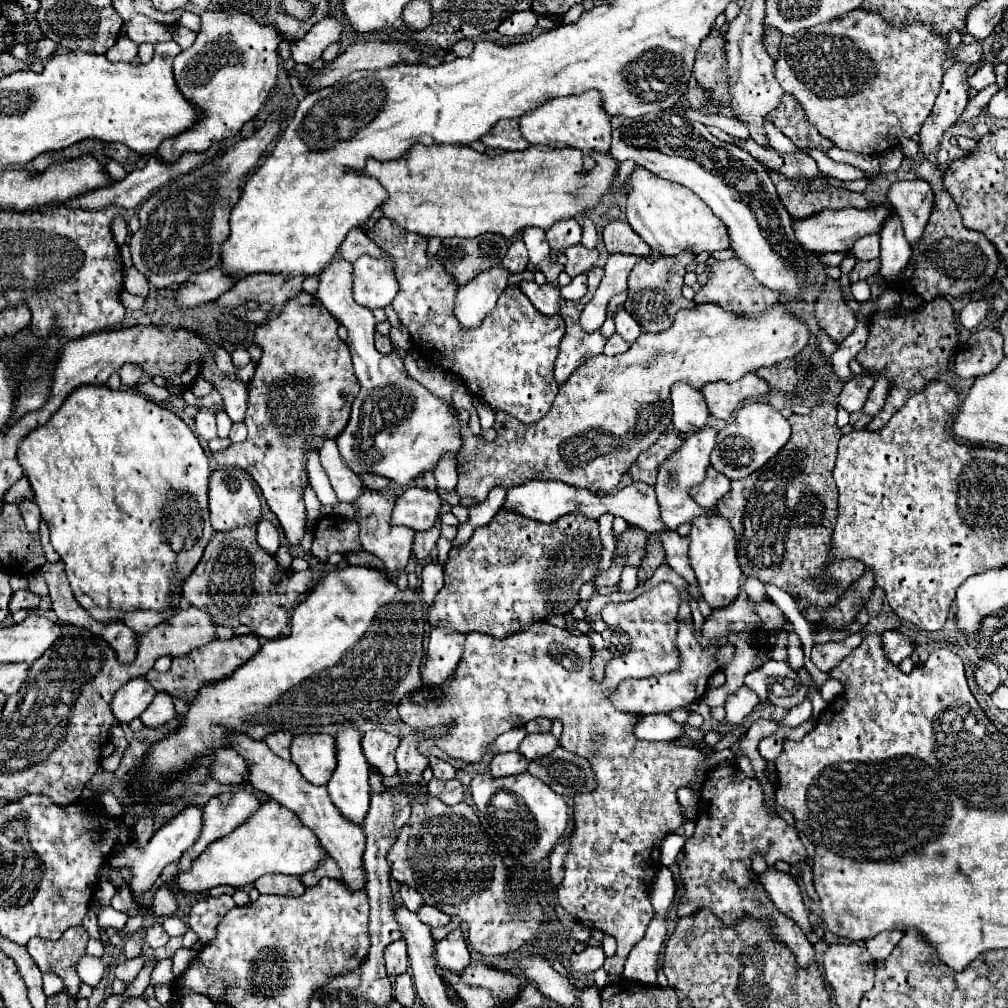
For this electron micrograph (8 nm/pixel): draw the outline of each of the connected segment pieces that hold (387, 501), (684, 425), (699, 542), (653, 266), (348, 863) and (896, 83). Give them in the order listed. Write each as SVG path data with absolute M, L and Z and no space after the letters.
M365 490L361 494L361 498L353 504L357 510L357 522L361 526L361 544L363 550L377 556L383 562L383 574L389 576L391 580L395 580L407 566L409 558L411 558L411 544L413 544L413 530L405 528L405 526L391 526L389 524L389 514L393 510L393 502L395 496L393 494L381 494L381 492L371 492Z
M689 384L673 386L671 404L673 404L673 426L679 432L691 434L707 424L709 410L703 394L697 388Z
M709 514L709 516L697 516L691 520L691 532L689 532L689 560L695 570L701 596L711 606L727 606L727 602L733 602L737 596L737 590L741 588L741 568L737 566L737 550L735 550L735 534L731 524L721 514Z
M681 252L677 256L659 256L649 262L649 258L641 258L629 274L629 290L625 300L625 310L637 320L643 332L661 332L673 324L673 318L683 308L693 308L693 300L685 300L681 294L685 266L695 258L693 252Z
M239 736L233 738L233 746L249 764L249 782L257 786L257 790L265 792L273 800L277 800L281 806L293 810L299 820L315 832L321 846L327 850L327 854L339 864L343 882L349 888L363 888L365 886L365 870L363 870L363 850L365 850L365 834L359 826L353 826L353 822L345 822L345 818L339 816L335 810L325 786L313 786L311 782L305 782L299 768L291 760L281 760L265 742L253 742L251 738Z
M859 8L829 24L799 30L793 36L783 36L781 52L775 62L775 78L785 92L797 98L803 106L805 118L819 130L821 136L829 138L837 148L877 156L899 146L903 138L919 134L941 90L947 50L949 42L933 34L931 26L909 24L905 28L893 28L885 24L879 14L869 14Z

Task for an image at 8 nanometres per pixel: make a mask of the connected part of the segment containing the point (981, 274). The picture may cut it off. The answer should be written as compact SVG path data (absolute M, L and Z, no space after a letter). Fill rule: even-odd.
M919 158L913 162L913 172L917 174L917 178L929 182L929 186L933 188L935 206L919 244L913 246L913 256L909 264L905 266L905 270L895 282L885 282L887 288L889 290L893 288L897 292L907 292L907 294L919 294L923 302L929 302L937 296L957 298L965 292L981 290L993 280L999 268L997 248L985 236L981 236L981 232L975 232L963 226L957 204L953 204L953 198L943 186L943 170L937 164L925 158Z

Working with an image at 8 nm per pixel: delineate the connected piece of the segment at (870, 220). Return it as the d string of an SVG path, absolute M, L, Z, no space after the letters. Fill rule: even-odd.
M885 204L871 206L869 210L857 210L857 208L845 208L845 210L837 210L837 212L823 210L821 214L815 214L813 218L795 220L793 230L795 230L799 244L805 250L811 250L811 252L849 252L861 236L871 234L871 232L879 232L881 222L885 222L887 214L889 214L889 208Z

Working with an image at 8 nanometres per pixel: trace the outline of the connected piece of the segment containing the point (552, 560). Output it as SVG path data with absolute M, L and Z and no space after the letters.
M501 514L481 528L475 528L471 540L459 548L451 548L445 566L445 586L428 611L430 624L449 626L457 632L483 632L503 638L513 630L529 626L529 622L545 620L547 614L567 614L579 602L579 588L589 582L601 562L601 540L597 522L581 514L567 514L557 522L543 524L521 514Z

